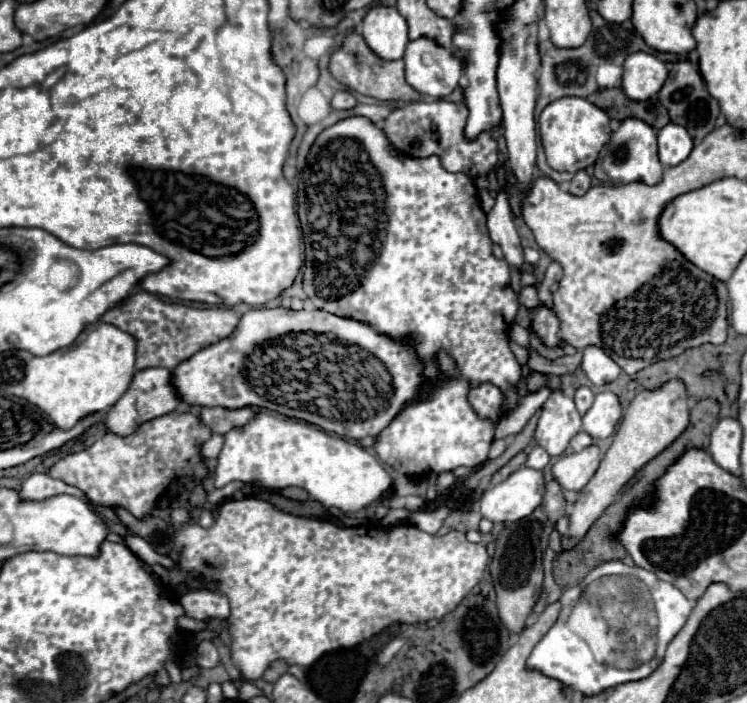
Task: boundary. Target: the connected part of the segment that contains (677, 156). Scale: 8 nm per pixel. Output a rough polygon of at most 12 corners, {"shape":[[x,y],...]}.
{"shape":[[685,127],[659,129],[659,159],[677,165],[689,157],[693,139]]}

